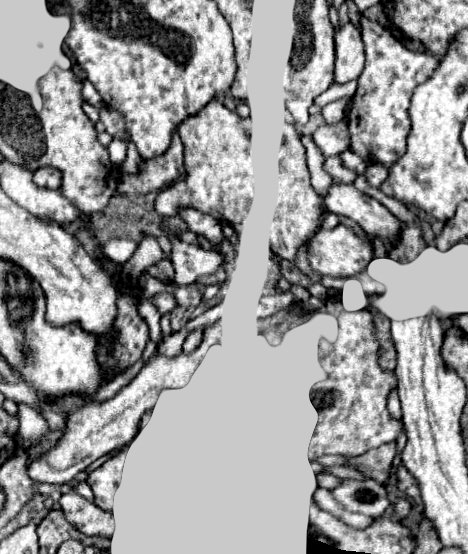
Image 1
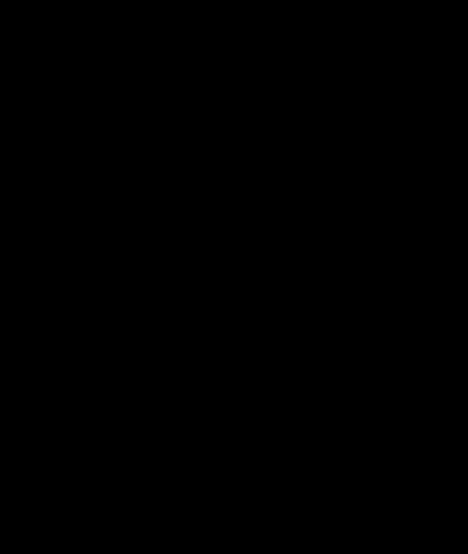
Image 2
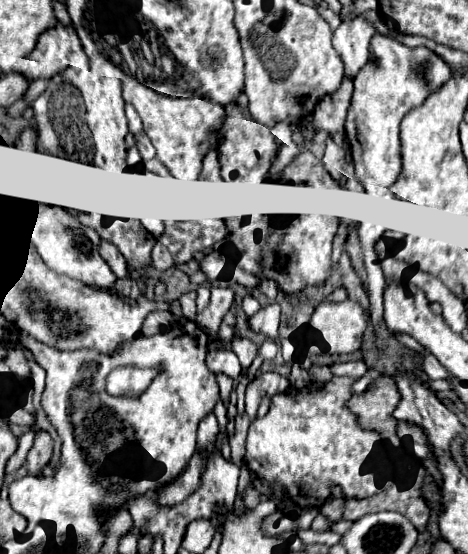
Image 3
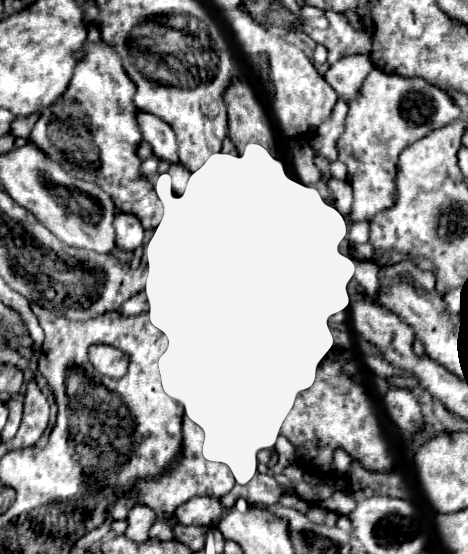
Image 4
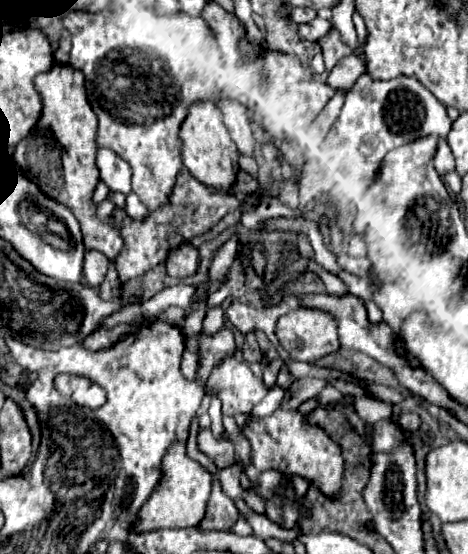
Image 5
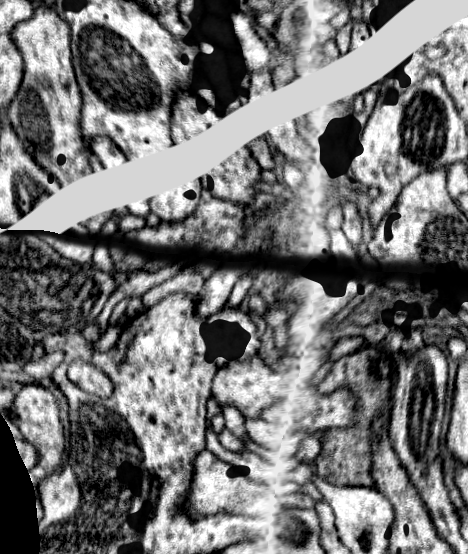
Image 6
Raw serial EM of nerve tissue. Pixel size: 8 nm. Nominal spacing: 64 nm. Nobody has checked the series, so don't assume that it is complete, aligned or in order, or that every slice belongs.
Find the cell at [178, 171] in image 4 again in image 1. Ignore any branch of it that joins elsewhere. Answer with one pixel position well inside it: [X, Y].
[117, 150]

